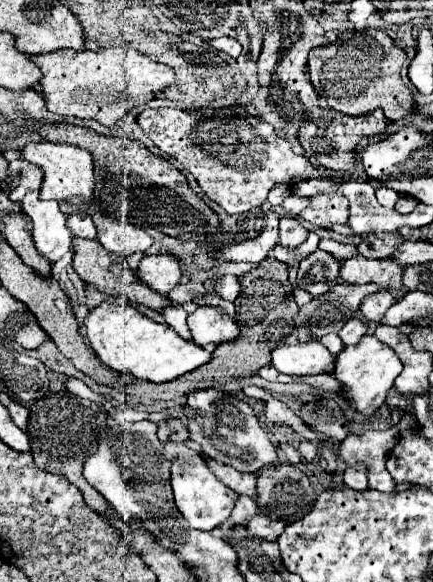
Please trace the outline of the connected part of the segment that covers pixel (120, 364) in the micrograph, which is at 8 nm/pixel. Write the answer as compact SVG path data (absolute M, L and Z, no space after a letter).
M101 302L85 318L85 332L89 346L105 366L147 382L169 382L211 360L207 350L183 340L171 326L149 320L129 304Z

